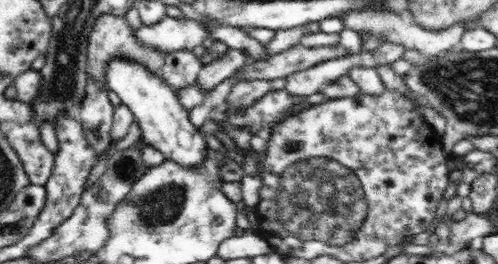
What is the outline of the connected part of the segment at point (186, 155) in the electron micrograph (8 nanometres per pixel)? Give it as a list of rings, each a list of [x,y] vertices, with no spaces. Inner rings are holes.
[[[115,57],[106,62],[105,78],[107,90],[116,92],[134,114],[146,145],[160,150],[165,159],[173,160],[184,168],[197,168],[202,163],[208,147],[202,131],[189,121],[188,110],[181,106],[177,90],[165,83],[163,77],[137,61]]]

